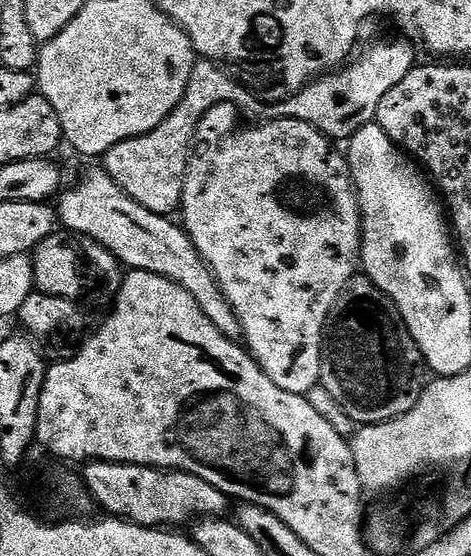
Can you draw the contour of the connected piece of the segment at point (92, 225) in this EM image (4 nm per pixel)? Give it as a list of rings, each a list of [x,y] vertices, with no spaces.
[[[105,170],[91,172],[76,188],[68,187],[57,200],[57,220],[68,233],[87,236],[93,242],[105,246],[118,258],[120,264],[137,272],[152,272],[181,286],[205,310],[205,318],[225,334],[225,338],[238,341],[243,335],[237,314],[229,306],[225,294],[219,288],[211,268],[187,237],[186,228],[174,219],[159,216],[145,210],[133,198],[129,198],[111,181]]]

